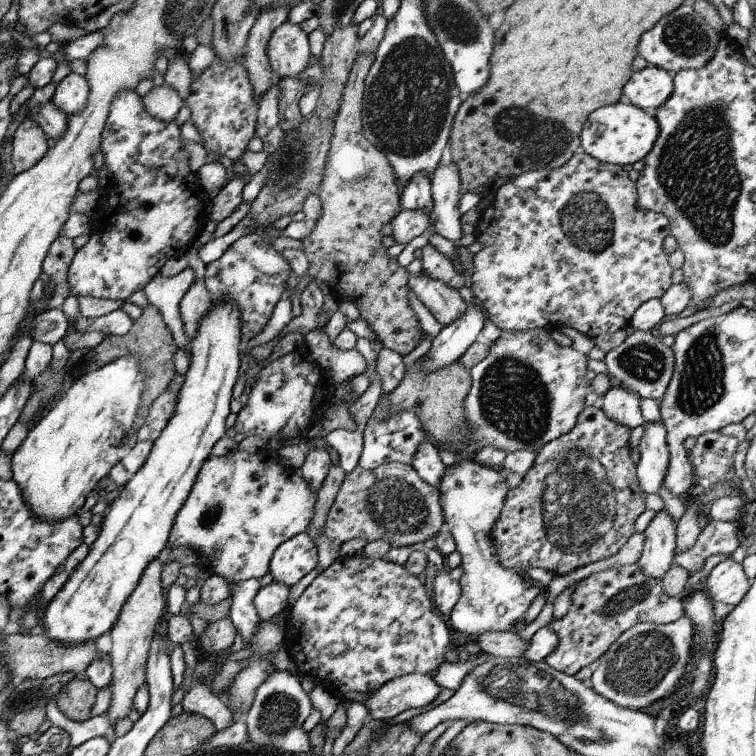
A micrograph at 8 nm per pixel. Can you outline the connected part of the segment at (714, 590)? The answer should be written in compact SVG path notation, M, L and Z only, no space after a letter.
M726 559L711 570L701 586L710 599L736 606L749 591L751 583L740 563Z

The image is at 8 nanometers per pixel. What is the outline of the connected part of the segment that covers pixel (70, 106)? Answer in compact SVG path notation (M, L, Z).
M70 71L55 88L51 101L67 116L76 114L86 106L90 84L86 76Z

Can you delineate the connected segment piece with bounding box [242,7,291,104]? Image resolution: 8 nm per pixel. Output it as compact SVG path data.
M279 7L262 11L250 29L242 64L248 73L258 104L269 89L279 82L269 63L267 48L271 34L287 21L290 10L291 8Z

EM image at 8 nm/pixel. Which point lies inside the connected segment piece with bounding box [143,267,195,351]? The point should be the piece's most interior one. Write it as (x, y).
(165, 293)

